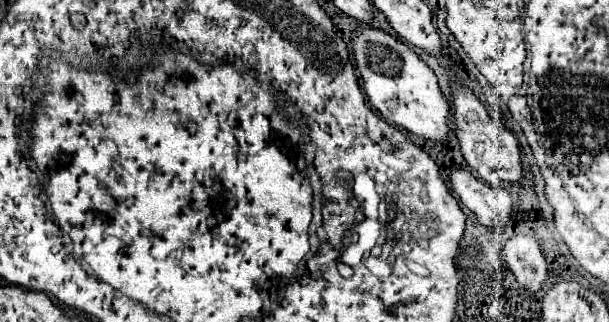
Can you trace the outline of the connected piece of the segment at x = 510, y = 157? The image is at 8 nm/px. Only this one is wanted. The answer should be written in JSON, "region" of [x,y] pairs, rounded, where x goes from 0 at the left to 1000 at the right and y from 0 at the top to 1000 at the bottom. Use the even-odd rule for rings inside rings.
{"region":[[[749,252],[742,270],[745,289],[745,382],[749,382],[749,425],[755,438],[755,463],[762,494],[768,500],[772,525],[785,543],[785,556],[798,568],[811,568],[811,543],[837,575],[854,575],[860,562],[857,506],[854,506],[854,469],[851,438],[837,407],[818,407],[811,382],[805,376],[795,326],[785,314],[785,301],[762,264],[762,252]]]}

